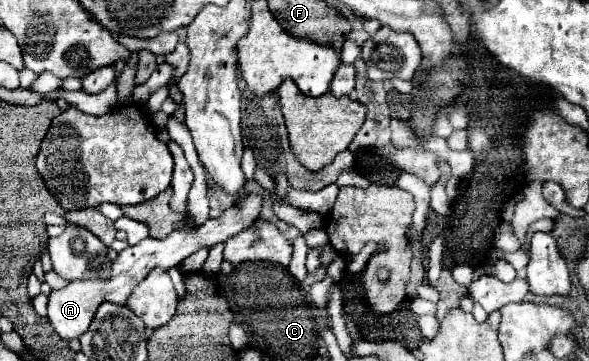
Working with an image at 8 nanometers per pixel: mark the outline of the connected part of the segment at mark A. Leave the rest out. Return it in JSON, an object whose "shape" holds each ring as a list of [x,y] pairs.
{"shape":[[[245,195],[243,201],[239,201],[239,205],[227,209],[221,213],[221,217],[217,219],[209,219],[207,223],[193,227],[189,231],[173,231],[171,235],[167,235],[165,239],[153,239],[147,237],[143,239],[139,245],[135,247],[127,247],[125,251],[121,251],[117,255],[117,259],[113,261],[113,271],[111,277],[105,281],[73,281],[67,287],[59,289],[59,291],[51,291],[49,295],[49,315],[47,319],[51,321],[53,329],[57,331],[57,335],[61,339],[79,339],[87,329],[89,323],[97,311],[97,307],[103,301],[115,301],[115,303],[125,303],[127,297],[131,295],[133,287],[137,283],[141,283],[147,273],[155,267],[163,267],[163,269],[171,269],[177,267],[185,257],[189,257],[191,253],[207,247],[215,247],[217,243],[227,241],[229,237],[237,235],[239,231],[251,227],[251,223],[259,217],[259,209],[261,209],[261,197],[259,195]]]}

